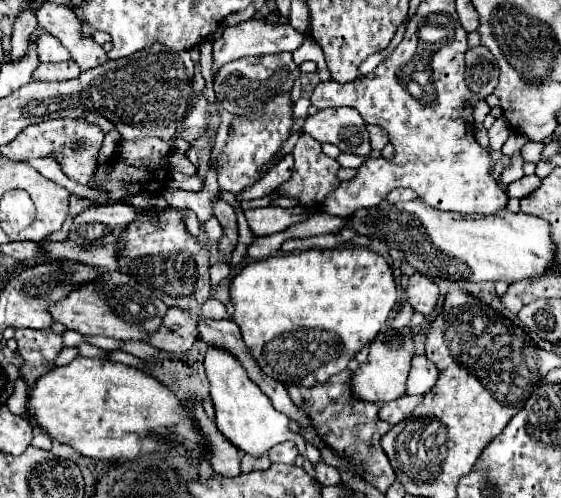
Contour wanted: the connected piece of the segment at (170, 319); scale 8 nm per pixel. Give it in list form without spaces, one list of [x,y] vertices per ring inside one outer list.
[[[170,307],[162,327],[154,333],[154,339],[150,339],[150,343],[164,351],[184,353],[190,351],[192,343],[196,341],[196,335],[198,335],[196,319],[186,315],[186,311],[176,311],[174,307]]]

